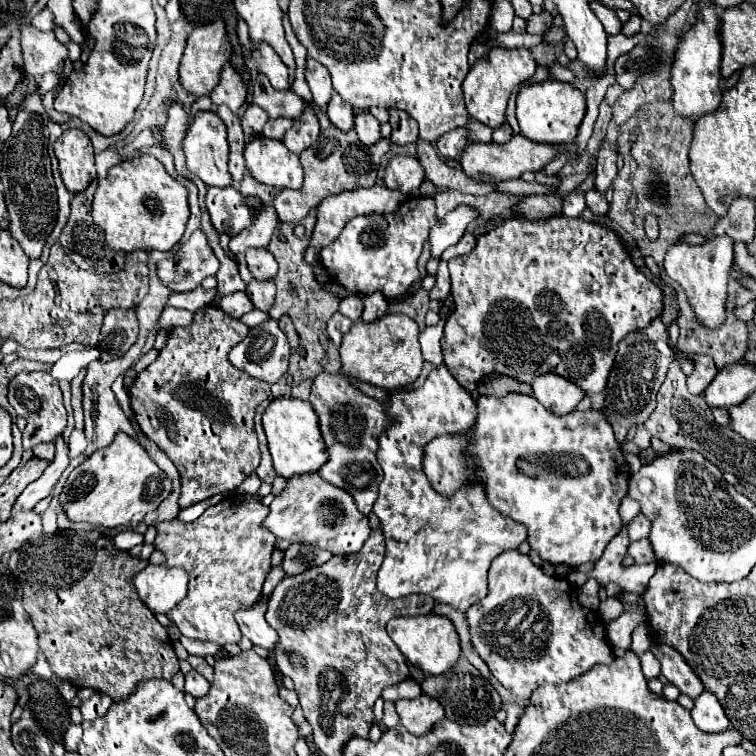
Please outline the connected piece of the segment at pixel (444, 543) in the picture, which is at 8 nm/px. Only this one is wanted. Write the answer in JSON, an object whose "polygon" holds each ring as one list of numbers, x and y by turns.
{"polygon":[[445,364,431,371,419,389,393,391,385,411,397,421,381,435,377,451,385,477,379,487,375,515,381,519,387,545,377,589,389,599,413,593,431,595,437,603,465,613,487,595,487,573,493,559,505,551,519,549,527,539,527,527,495,511,487,503,481,485,457,491,459,495,451,499,437,495,429,487,421,471,423,445,437,435,465,433,477,417,471,393,457,383]]}

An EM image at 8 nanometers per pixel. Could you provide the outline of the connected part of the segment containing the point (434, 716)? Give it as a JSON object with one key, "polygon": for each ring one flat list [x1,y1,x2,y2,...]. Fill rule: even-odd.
{"polygon":[[421,695,417,699,399,699,395,701,395,707,401,717,401,725,413,735,429,733,433,725,445,717,441,703,437,699,429,699,429,695]]}

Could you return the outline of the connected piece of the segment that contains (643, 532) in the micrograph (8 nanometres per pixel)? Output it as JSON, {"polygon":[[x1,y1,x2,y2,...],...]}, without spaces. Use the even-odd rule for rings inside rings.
{"polygon":[[637,515,629,525,627,525,627,531,629,531,629,539,635,541,635,539,643,539,649,535,649,521,643,517,643,515]]}

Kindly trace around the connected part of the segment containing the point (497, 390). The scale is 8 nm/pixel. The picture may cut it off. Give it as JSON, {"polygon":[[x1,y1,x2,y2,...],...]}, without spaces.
{"polygon":[[489,377,481,387,479,393,491,393,491,395,505,395,507,391,517,391,517,393,527,393,531,395,531,385,529,383,521,383,513,377]]}

